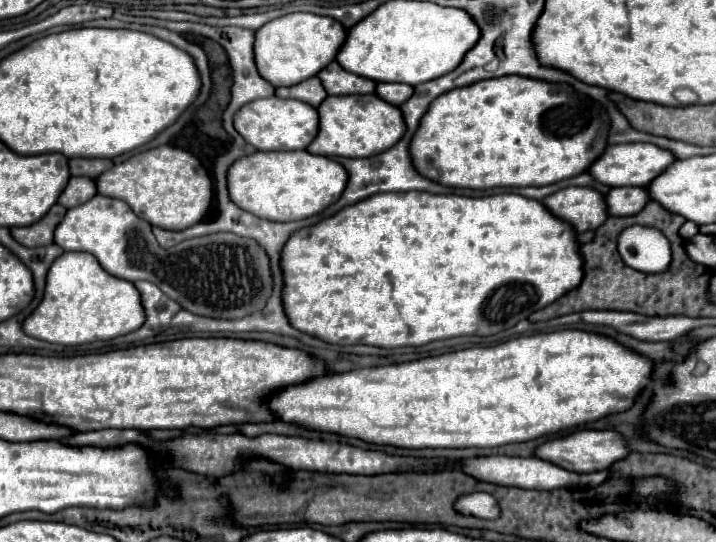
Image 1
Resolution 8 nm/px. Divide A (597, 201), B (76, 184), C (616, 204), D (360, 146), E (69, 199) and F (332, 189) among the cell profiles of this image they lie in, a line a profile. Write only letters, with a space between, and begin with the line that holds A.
A
B E
C
D
F

